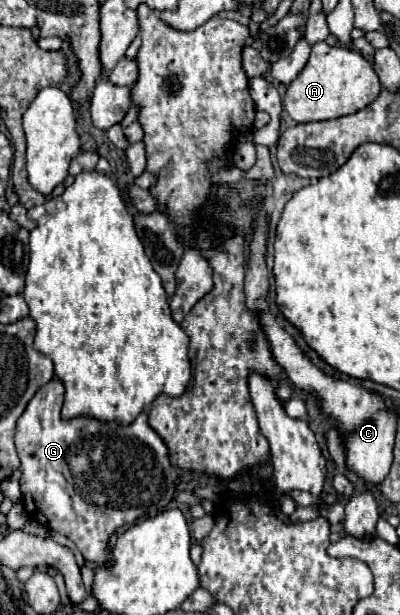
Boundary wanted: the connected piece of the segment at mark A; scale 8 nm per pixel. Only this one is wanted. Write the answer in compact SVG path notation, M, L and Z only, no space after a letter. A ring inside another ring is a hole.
M318 42L312 46L308 64L286 90L286 112L298 124L334 120L366 108L376 100L380 90L382 84L378 74L360 52L346 46L328 46L326 42Z

